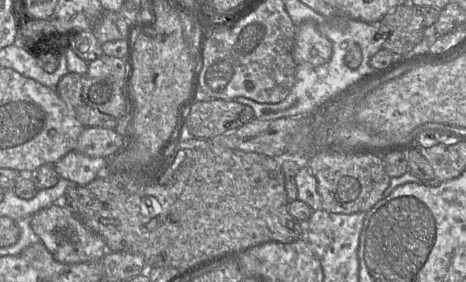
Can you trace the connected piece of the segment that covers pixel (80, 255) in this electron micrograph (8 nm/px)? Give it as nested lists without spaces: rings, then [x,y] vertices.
[[[56,202],[35,212],[30,217],[30,225],[53,257],[65,264],[102,260],[108,252],[104,240],[90,230],[63,202]]]

